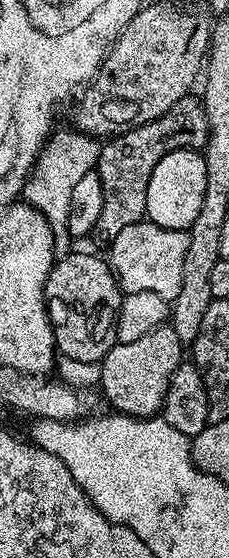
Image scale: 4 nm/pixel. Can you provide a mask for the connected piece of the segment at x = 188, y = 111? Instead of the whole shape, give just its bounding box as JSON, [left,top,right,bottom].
[95,96,209,243]

